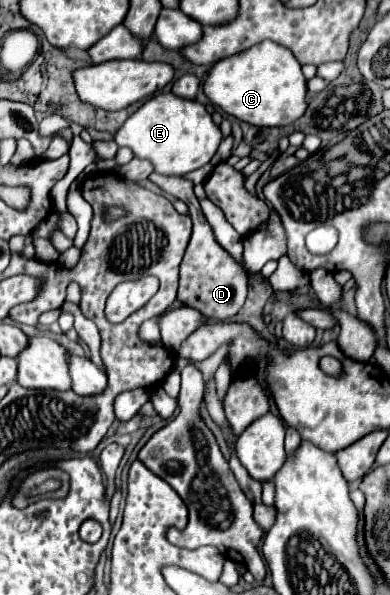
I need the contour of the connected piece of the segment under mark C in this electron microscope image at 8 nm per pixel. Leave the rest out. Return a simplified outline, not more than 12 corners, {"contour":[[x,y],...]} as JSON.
{"contour":[[272,40],[216,62],[214,106],[254,126],[308,108],[302,66]]}

